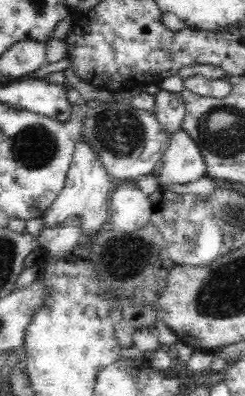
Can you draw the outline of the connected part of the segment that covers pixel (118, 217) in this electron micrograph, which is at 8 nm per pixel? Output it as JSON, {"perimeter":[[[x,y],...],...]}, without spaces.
{"perimeter":[[[116,185],[110,198],[112,233],[131,233],[150,224],[153,214],[150,200],[137,186]]]}

